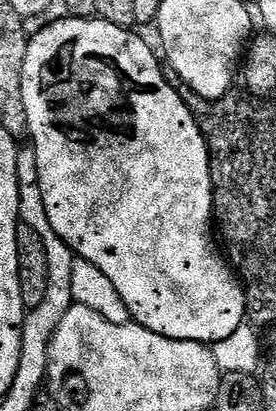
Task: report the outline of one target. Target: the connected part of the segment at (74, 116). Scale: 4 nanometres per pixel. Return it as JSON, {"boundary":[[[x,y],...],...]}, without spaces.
{"boundary":[[[98,18],[66,19],[53,21],[48,28],[41,29],[36,36],[34,33],[28,39],[25,70],[21,82],[29,144],[36,152],[37,174],[50,225],[78,259],[93,262],[93,266],[97,266],[97,270],[101,270],[101,274],[105,274],[105,278],[109,278],[109,282],[117,286],[117,294],[125,302],[130,319],[134,323],[170,340],[192,340],[198,344],[211,346],[217,340],[229,338],[233,330],[237,330],[245,323],[247,299],[243,293],[243,285],[225,259],[217,243],[216,233],[213,231],[215,195],[211,193],[211,159],[207,153],[203,132],[199,128],[199,122],[195,119],[190,103],[179,97],[178,87],[175,84],[165,82],[160,57],[158,60],[154,50],[141,37],[134,36],[136,34],[134,31],[113,26],[107,20]]]}

